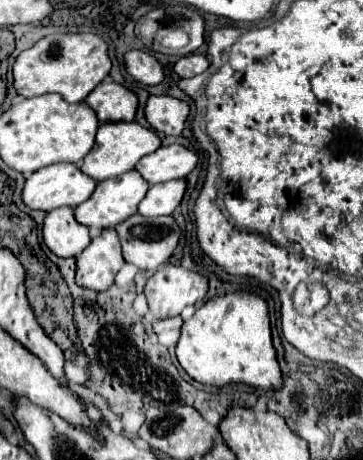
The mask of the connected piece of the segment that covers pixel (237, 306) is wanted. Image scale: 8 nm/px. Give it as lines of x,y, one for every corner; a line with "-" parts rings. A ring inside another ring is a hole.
231,292
197,308
181,328
175,354
189,378
203,386
247,384
261,392
283,388
283,374
271,342
267,302
249,292

